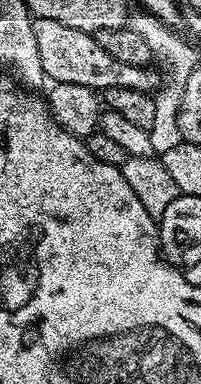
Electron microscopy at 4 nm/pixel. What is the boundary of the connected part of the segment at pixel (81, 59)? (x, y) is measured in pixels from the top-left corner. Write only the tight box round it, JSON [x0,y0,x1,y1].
[33,16,163,94]

